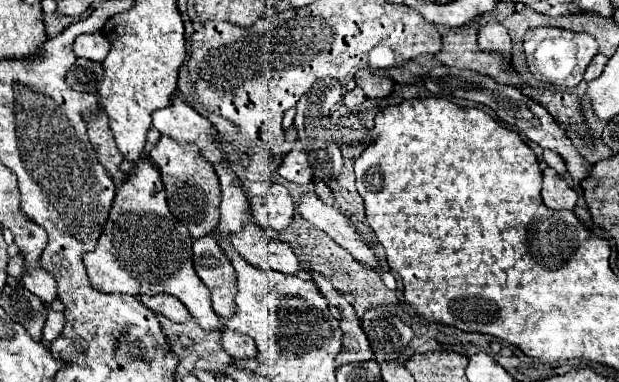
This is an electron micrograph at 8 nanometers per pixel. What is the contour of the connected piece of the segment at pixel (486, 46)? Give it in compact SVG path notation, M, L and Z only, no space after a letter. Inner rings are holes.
M490 20L486 26L480 28L478 44L480 44L480 50L486 50L486 52L496 50L496 52L500 52L502 56L506 56L510 60L512 42L510 42L508 30L498 20Z

